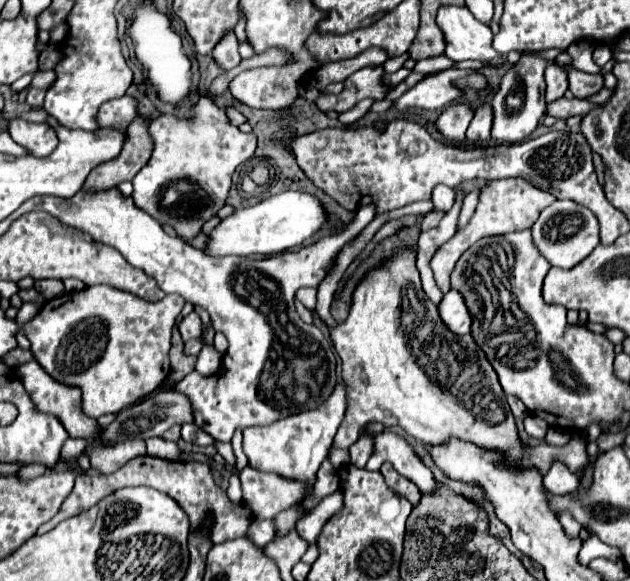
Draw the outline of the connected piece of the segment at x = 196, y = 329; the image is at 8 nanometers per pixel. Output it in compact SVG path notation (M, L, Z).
M192 311L190 315L186 315L180 323L180 333L182 333L182 339L188 341L188 339L198 339L202 335L202 329L200 329L200 317Z

